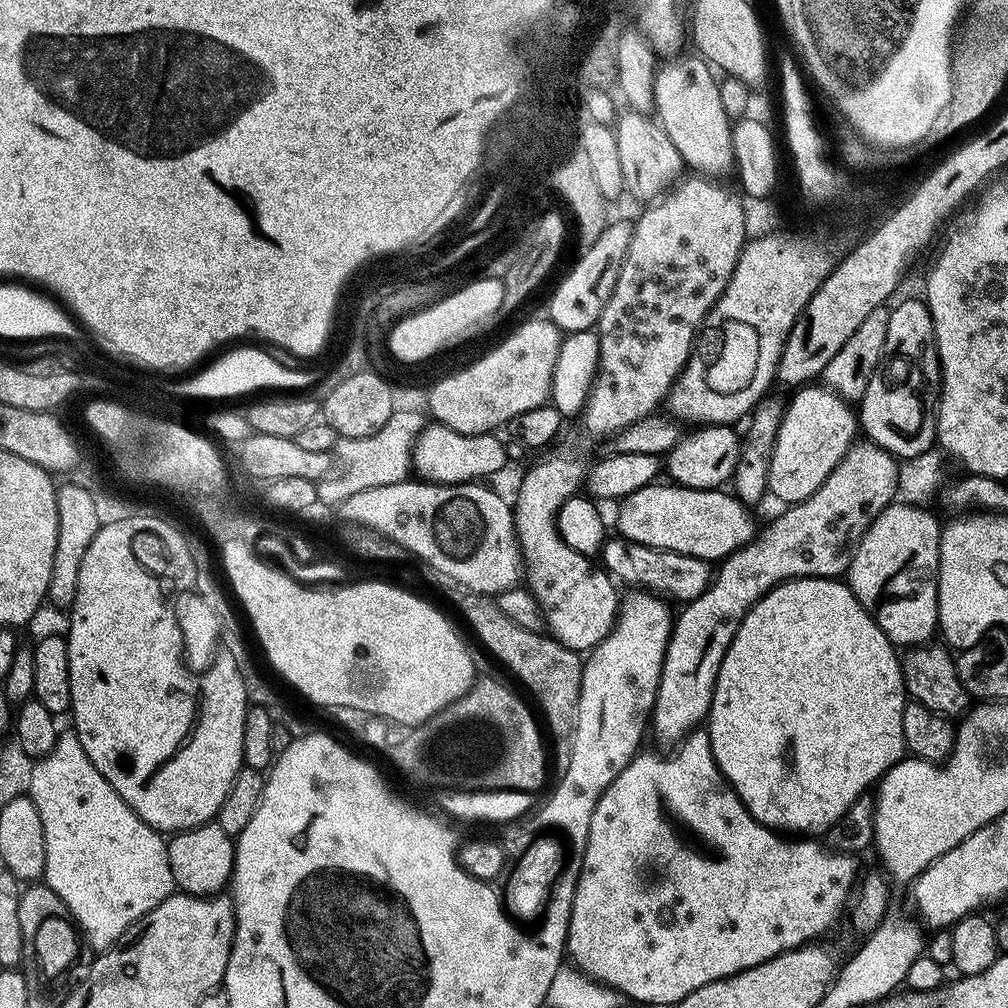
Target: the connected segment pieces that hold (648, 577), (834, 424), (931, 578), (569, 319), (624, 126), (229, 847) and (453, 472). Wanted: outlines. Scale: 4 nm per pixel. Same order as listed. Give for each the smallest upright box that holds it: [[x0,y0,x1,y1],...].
[[602,538,714,603],[767,386,858,505],[848,502,942,646],[547,221,635,333],[614,110,684,204],[167,822,236,898],[411,423,506,484]]

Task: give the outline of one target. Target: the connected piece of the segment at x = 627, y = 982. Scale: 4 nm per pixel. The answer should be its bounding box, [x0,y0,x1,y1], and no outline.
[566,731,764,1006]

